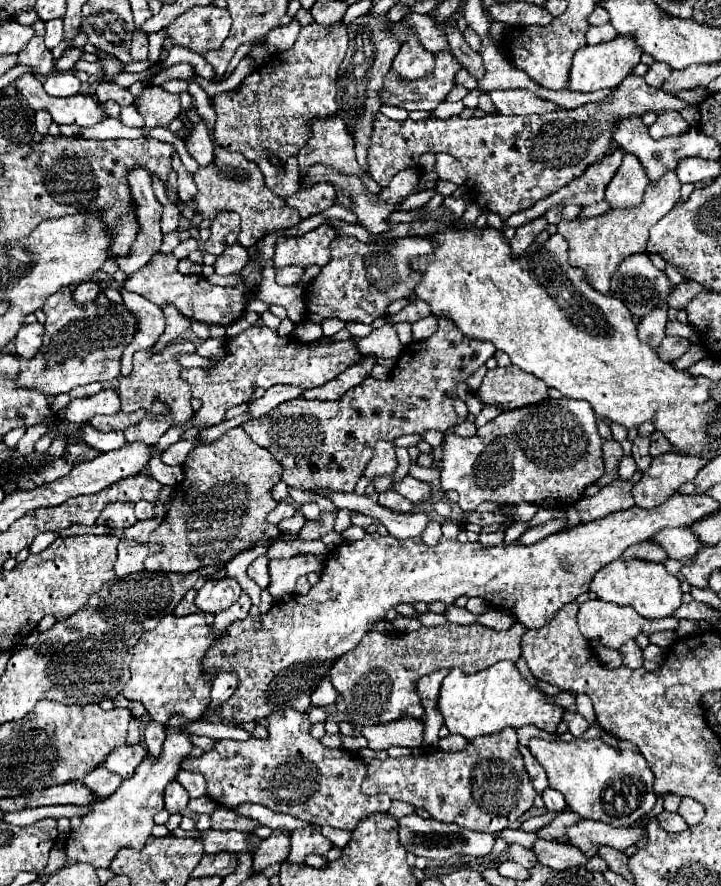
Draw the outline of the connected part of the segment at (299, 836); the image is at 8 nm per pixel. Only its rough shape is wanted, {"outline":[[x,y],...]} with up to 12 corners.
{"outline":[[319,827],[295,829],[289,861],[303,863],[305,855],[325,855],[331,849]]}

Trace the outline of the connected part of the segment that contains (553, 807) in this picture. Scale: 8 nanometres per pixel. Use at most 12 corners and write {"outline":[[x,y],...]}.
{"outline":[[559,791],[541,793],[549,811],[561,813],[567,805]]}

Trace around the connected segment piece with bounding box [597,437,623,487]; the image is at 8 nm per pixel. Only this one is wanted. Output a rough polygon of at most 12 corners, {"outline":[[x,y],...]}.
{"outline":[[613,437],[603,443],[605,473],[597,485],[617,479],[617,467],[623,457],[621,443]]}

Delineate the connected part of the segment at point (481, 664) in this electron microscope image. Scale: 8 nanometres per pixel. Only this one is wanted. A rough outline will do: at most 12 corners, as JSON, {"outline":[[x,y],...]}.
{"outline":[[527,629],[367,633],[331,667],[357,727],[423,717],[417,681],[517,661]]}

